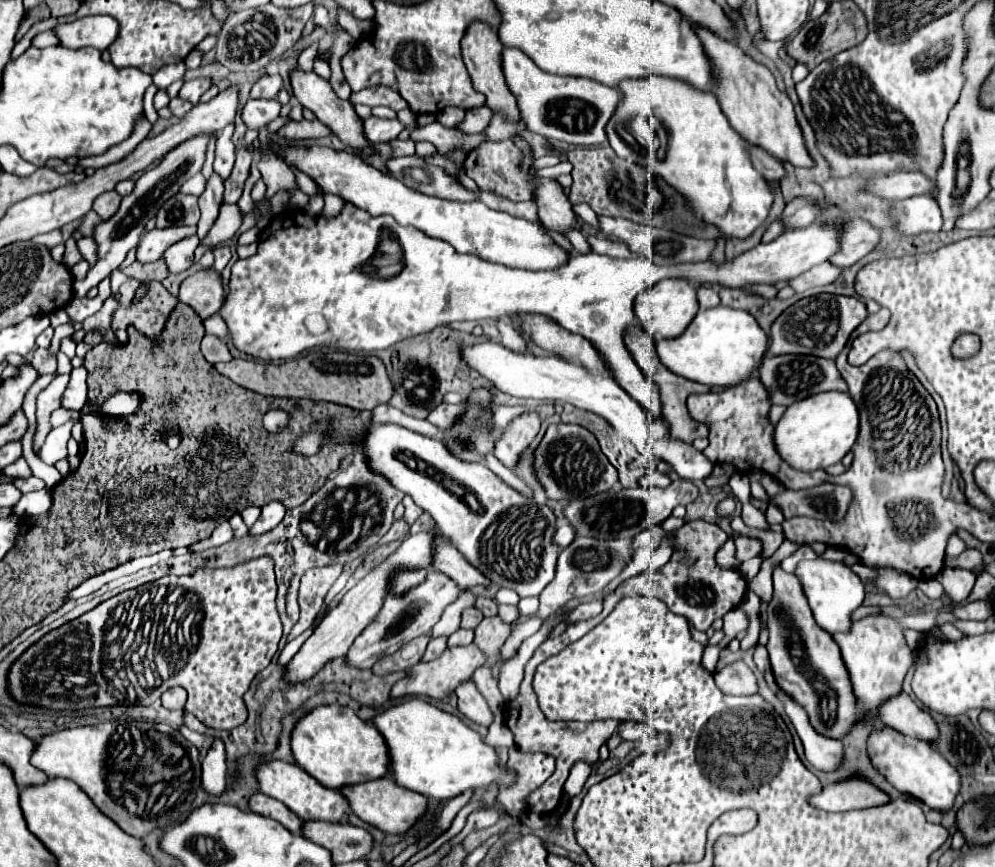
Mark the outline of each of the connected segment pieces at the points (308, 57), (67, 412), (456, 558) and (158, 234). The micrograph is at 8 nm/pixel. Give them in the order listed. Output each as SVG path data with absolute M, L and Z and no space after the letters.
M315 41L306 49L302 50L298 56L298 68L305 71L311 72L313 71L313 63L315 56L317 54L319 46L319 41Z
M57 409L51 413L51 427L59 427L63 423L67 423L69 419L75 419L79 421L81 419L81 411L71 411L71 409Z
M439 541L435 547L433 567L435 571L449 575L461 587L461 591L469 591L475 585L491 585L491 581L477 567L473 567L453 545L447 545L443 541Z
M167 227L167 229L151 229L143 233L139 247L137 247L137 261L141 263L153 263L159 261L167 247L173 243L195 235L197 227Z

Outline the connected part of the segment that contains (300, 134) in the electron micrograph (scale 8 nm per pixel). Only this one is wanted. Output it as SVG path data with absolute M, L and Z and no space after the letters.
M319 119L315 121L291 121L289 125L285 125L281 131L281 135L285 135L287 139L319 139L319 137L327 137L327 135L333 135L329 127L325 127Z

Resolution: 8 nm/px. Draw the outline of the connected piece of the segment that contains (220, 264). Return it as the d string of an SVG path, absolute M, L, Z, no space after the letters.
M219 245L219 247L215 247L213 253L215 253L215 265L213 265L213 269L217 273L221 273L225 269L225 265L229 263L229 259L231 259L231 251L229 251L227 245Z

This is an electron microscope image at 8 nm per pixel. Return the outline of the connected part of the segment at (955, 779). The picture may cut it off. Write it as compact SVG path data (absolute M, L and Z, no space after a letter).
M889 727L873 729L867 737L867 755L873 767L901 793L925 801L931 809L947 811L959 791L959 773L941 757L941 753L923 739L901 735Z

